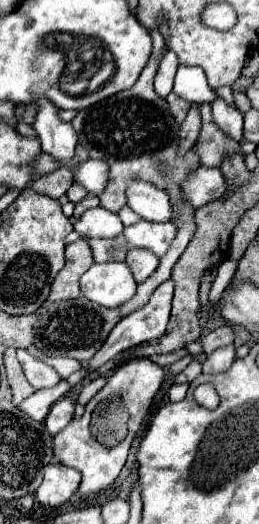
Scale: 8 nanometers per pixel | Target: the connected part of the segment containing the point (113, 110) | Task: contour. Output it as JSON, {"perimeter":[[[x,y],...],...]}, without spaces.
{"perimeter":[[[162,54],[152,58],[132,88],[80,110],[80,114],[72,120],[72,126],[78,134],[78,142],[90,152],[90,158],[100,158],[110,164],[112,174],[108,180],[108,190],[100,194],[100,206],[114,214],[118,214],[120,208],[126,206],[126,188],[132,180],[144,180],[154,184],[156,188],[166,190],[168,182],[156,168],[158,162],[166,162],[170,166],[172,178],[178,186],[184,180],[184,174],[188,174],[188,170],[196,170],[196,166],[200,166],[194,150],[190,150],[184,158],[178,156],[176,134],[180,132],[180,126],[176,126],[176,120],[168,110],[168,102],[160,98],[152,86],[160,60]]]}

